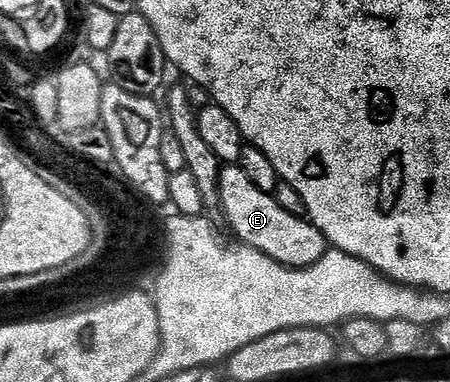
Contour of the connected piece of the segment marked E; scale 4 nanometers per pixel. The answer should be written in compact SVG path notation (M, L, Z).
M240 164L222 165L219 176L219 196L221 197L220 213L225 213L225 218L229 221L230 228L233 229L234 235L232 234L232 237L240 245L255 248L259 252L271 256L271 260L275 260L284 266L296 266L298 268L315 264L325 255L327 243L323 232L319 232L319 228L305 218L291 216L291 212L287 212L278 204L274 195L263 192L247 177L247 172L243 172Z

